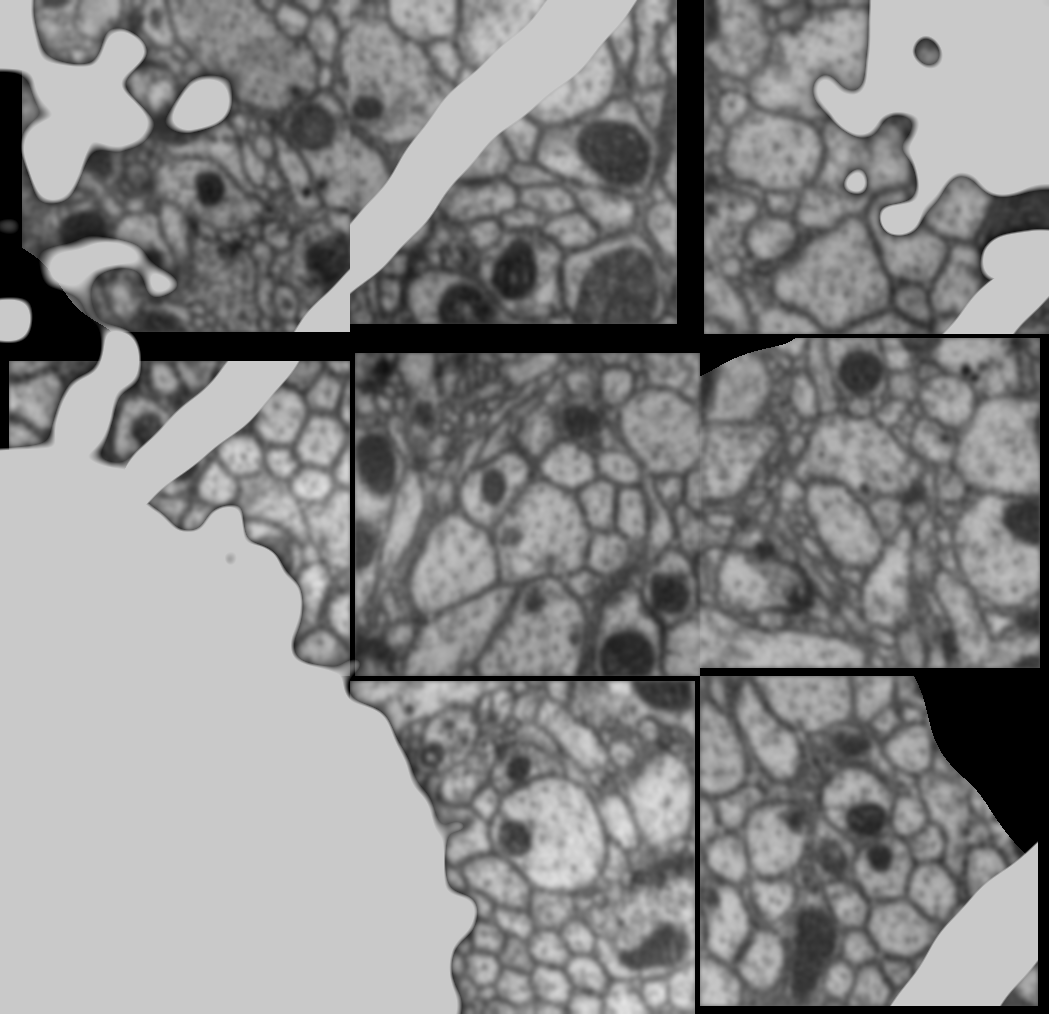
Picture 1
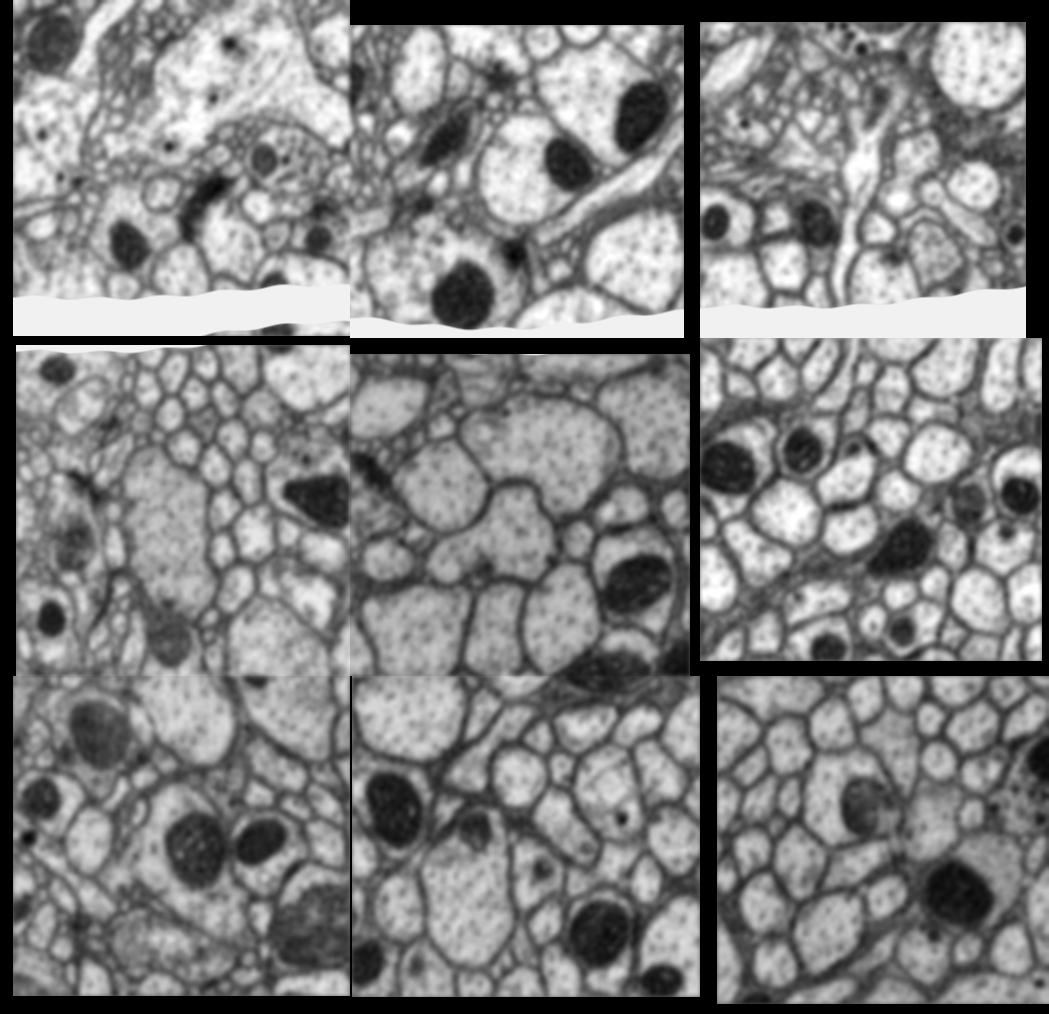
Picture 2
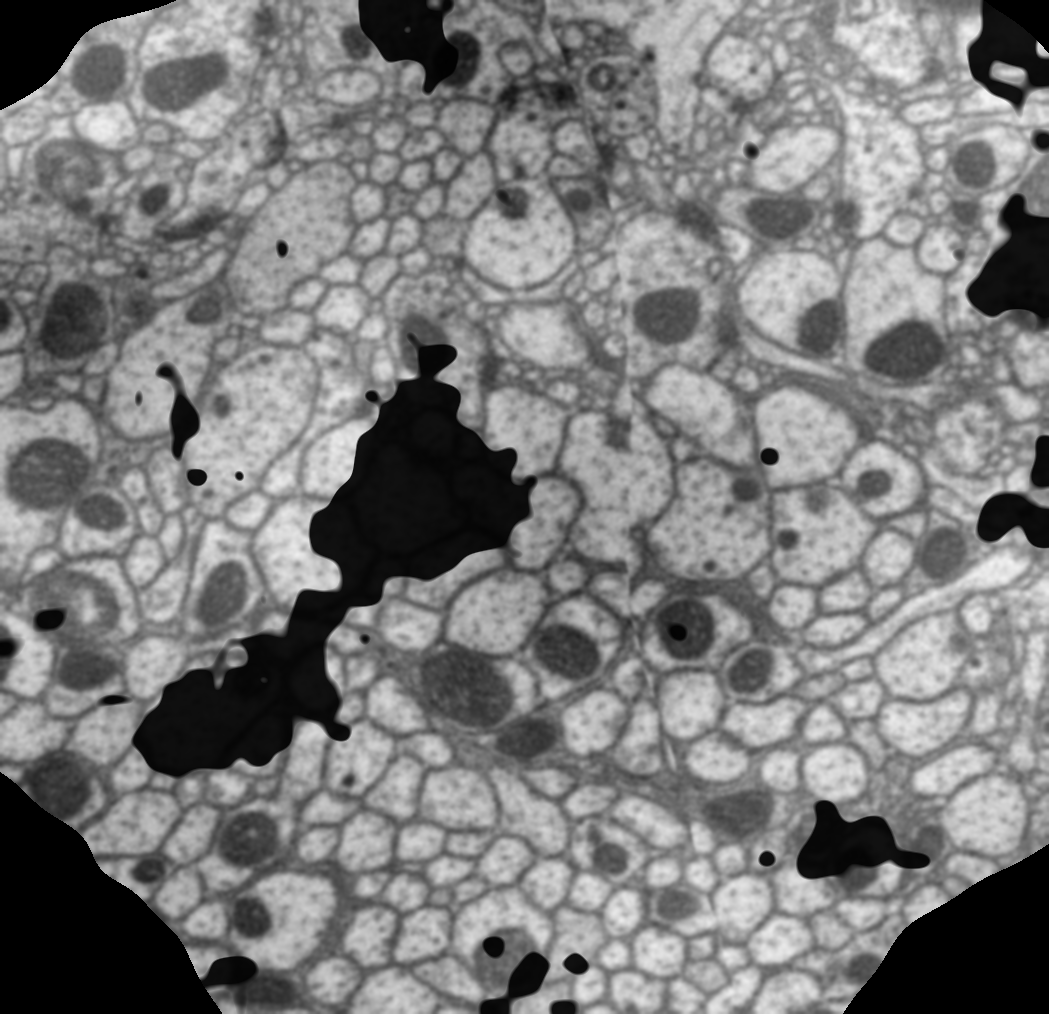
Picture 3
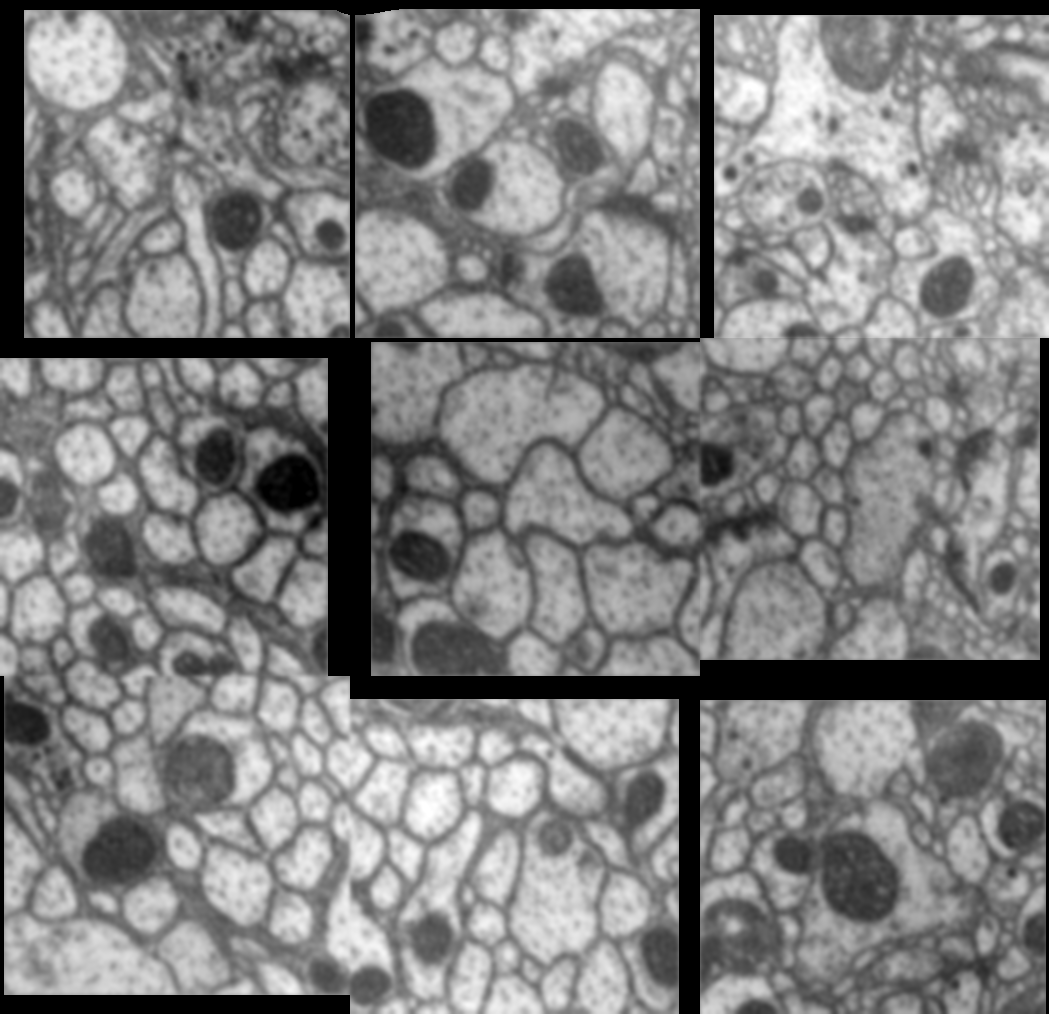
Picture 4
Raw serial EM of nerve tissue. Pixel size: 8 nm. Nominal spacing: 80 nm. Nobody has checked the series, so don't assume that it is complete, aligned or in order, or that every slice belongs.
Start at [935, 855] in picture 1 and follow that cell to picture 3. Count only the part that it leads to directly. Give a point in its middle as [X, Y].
[831, 931]

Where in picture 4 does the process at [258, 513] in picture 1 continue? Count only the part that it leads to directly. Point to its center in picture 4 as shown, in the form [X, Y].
[171, 696]

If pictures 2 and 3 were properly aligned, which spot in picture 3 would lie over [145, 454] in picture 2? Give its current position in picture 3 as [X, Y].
[342, 170]

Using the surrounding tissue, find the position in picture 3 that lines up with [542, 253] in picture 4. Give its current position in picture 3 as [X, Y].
[719, 315]

